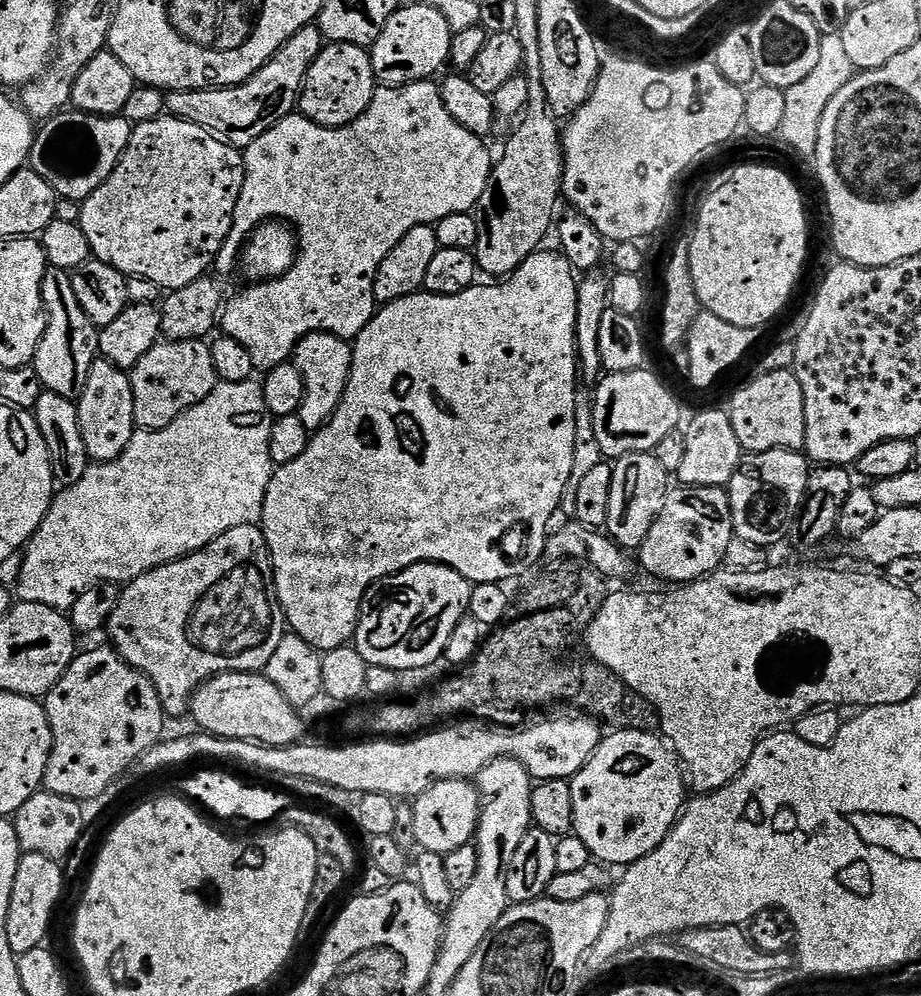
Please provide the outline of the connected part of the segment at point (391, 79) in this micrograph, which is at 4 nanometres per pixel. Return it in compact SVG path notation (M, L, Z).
M414 2L397 7L396 13L386 22L378 42L370 49L372 69L377 81L384 86L413 84L419 80L432 80L443 64L449 63L450 42L454 29L434 6L418 6Z

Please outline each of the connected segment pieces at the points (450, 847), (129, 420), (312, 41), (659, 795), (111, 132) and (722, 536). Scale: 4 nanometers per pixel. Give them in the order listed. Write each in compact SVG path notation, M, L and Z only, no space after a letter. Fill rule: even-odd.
M443 780L415 797L414 834L423 851L447 854L473 843L479 824L480 794L475 783L468 780Z
M102 358L93 362L90 374L86 374L84 393L79 396L76 409L78 422L82 426L82 442L86 442L89 461L109 463L118 458L137 432L132 378L129 373L114 366L114 362L106 362Z
M315 23L307 24L294 38L290 38L249 80L232 88L203 88L202 90L178 90L167 93L166 112L178 120L194 122L211 136L241 150L254 143L266 130L270 130L282 118L297 111L300 91L306 74L323 50L326 41Z
M628 728L625 732L612 732L609 736L607 733L588 757L588 761L581 764L573 775L577 776L571 777L574 794L572 832L582 838L582 842L586 842L586 850L590 850L593 861L605 866L627 866L646 858L646 854L653 852L672 833L686 807L686 772L682 761L675 751L653 732L639 732L636 728Z
M65 110L39 125L30 167L50 182L57 197L83 202L120 165L133 127L123 115L91 116L85 112Z
M724 488L671 489L662 514L650 526L646 542L638 549L640 564L660 580L673 580L679 586L712 575L724 564L724 555L734 538L730 498Z

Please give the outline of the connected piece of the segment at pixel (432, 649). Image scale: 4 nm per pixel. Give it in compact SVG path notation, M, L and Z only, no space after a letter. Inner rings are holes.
M415 564L406 570L386 576L371 584L360 603L360 620L356 624L354 647L369 666L386 666L396 672L407 674L415 668L428 668L443 657L446 642L454 634L454 626L468 615L472 585L462 574L445 564Z

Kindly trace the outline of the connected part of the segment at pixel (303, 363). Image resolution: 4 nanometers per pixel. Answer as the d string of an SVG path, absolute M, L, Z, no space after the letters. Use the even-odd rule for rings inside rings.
M315 332L298 342L294 362L298 366L298 374L302 374L302 380L306 382L306 398L302 398L298 415L308 433L315 434L327 426L330 418L334 418L342 402L342 394L346 394L352 373L352 344L329 332Z

